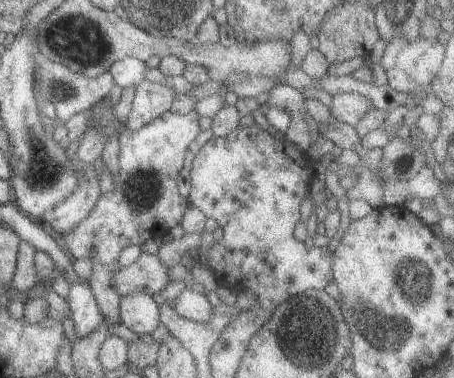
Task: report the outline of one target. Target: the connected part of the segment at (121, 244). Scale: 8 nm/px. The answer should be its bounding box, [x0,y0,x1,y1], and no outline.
[61,111,201,264]

